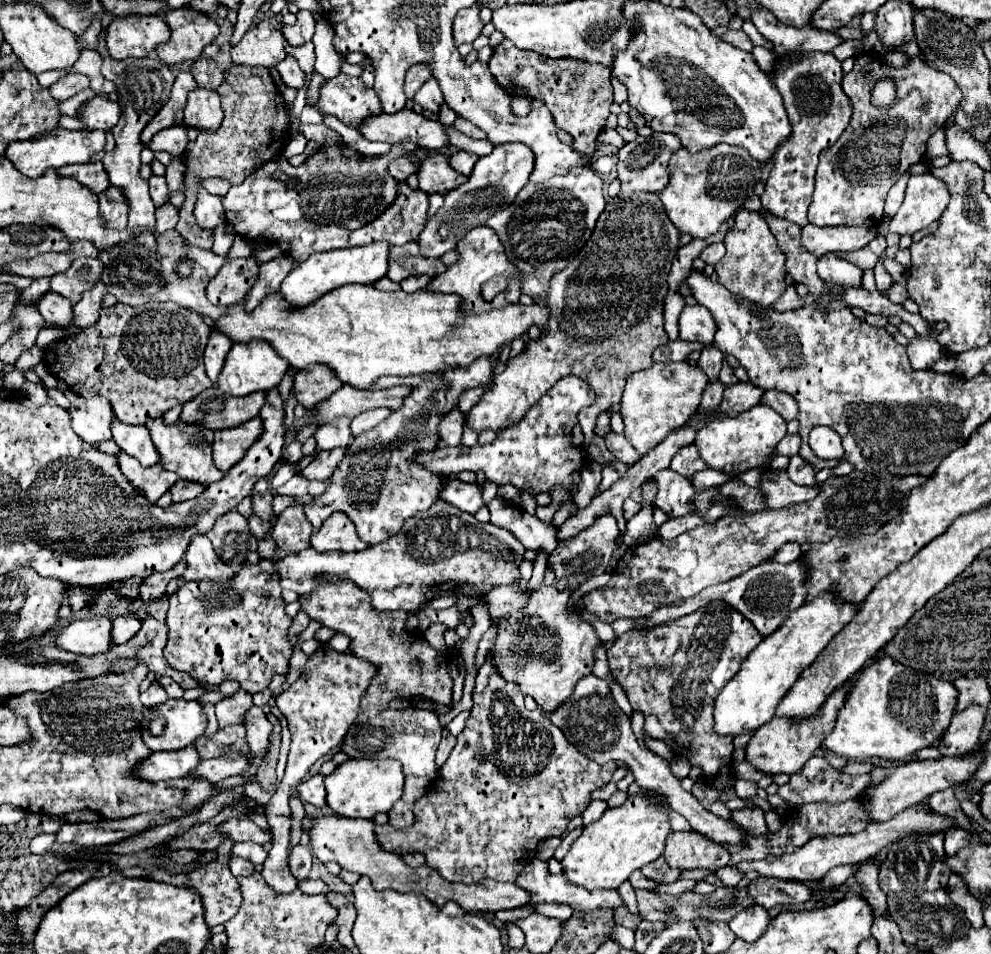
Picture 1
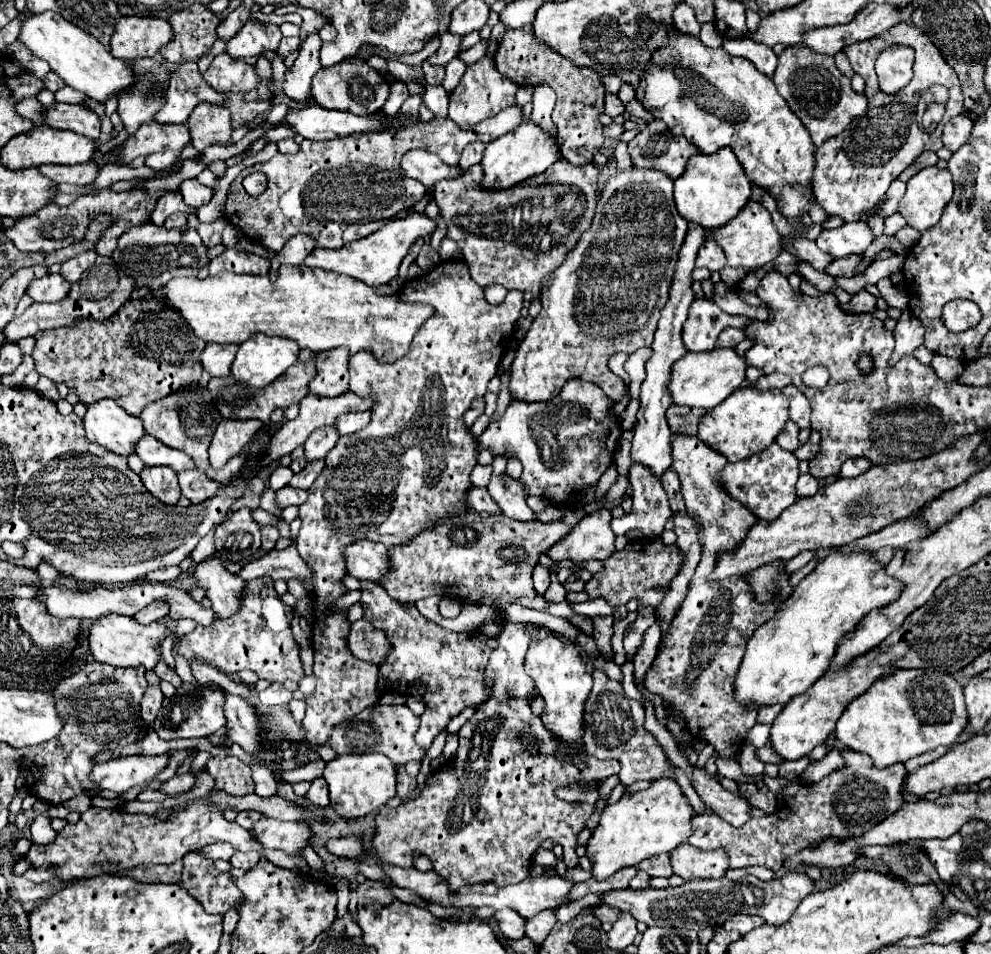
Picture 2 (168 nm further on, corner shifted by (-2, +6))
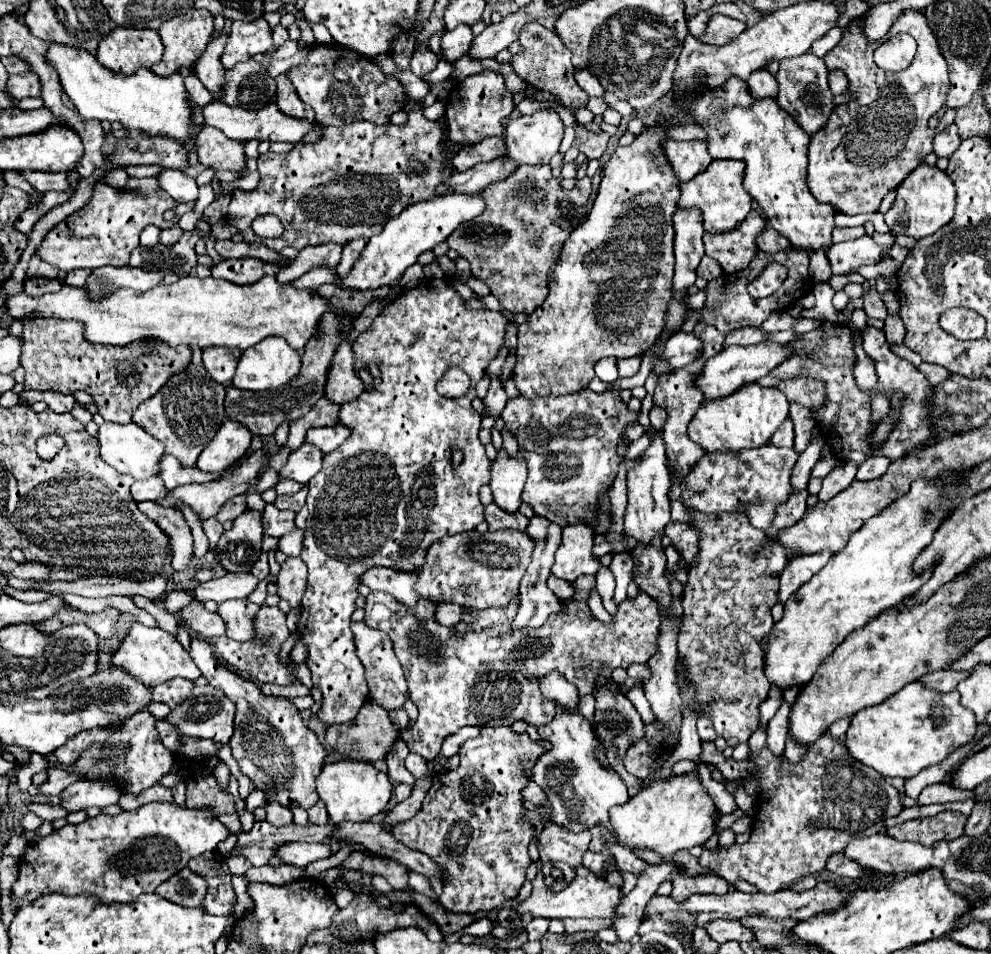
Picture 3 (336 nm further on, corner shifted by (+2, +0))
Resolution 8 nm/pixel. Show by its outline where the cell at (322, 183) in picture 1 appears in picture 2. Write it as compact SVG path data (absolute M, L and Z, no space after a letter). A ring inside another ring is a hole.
M509 106L497 116L479 122L471 130L461 130L451 118L435 118L419 126L397 126L385 132L349 134L331 142L303 140L297 154L277 154L269 162L245 168L233 182L225 202L225 220L241 228L249 238L255 238L269 250L279 252L283 244L297 236L307 234L319 248L343 246L343 230L351 222L369 222L379 218L393 218L399 210L413 208L427 188L421 182L407 178L399 166L407 150L423 148L439 156L451 166L459 164L463 148L471 142L491 142L523 122L521 106ZM251 172L263 172L269 180L267 190L251 196L243 190L243 178Z

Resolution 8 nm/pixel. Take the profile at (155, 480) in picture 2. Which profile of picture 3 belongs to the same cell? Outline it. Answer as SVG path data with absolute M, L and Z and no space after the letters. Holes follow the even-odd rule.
M141 502L139 510L153 520L161 532L169 538L171 544L171 566L175 572L191 568L193 562L193 536L189 530L189 524L185 522L181 512L167 512L165 508L159 508L155 502Z

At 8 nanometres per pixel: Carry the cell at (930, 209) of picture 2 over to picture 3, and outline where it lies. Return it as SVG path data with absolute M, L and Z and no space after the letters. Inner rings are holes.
M923 162L919 164L919 168L915 168L915 172L911 172L911 176L907 176L907 180L903 180L903 184L897 190L893 206L883 216L893 236L907 234L913 238L925 238L935 234L945 224L949 224L953 212L955 212L955 186L951 178L937 166L929 166L927 162Z

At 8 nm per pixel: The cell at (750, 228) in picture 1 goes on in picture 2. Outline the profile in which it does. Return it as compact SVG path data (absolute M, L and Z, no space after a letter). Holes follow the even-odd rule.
M753 200L731 222L727 222L727 226L719 228L715 240L725 250L727 266L733 266L733 268L741 266L741 268L747 268L749 272L775 260L779 256L779 252L783 250L781 248L781 234L777 232L775 224L771 220L771 214L763 208L761 202L753 202Z

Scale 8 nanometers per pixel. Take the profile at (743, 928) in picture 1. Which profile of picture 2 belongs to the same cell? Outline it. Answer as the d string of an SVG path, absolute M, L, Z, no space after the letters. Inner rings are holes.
M735 914L735 918L729 918L729 920L723 924L723 928L725 928L725 930L737 930L739 934L747 934L747 932L751 932L753 928L757 928L757 926L761 926L761 924L765 924L765 922L763 922L763 918L759 918L759 916Z

